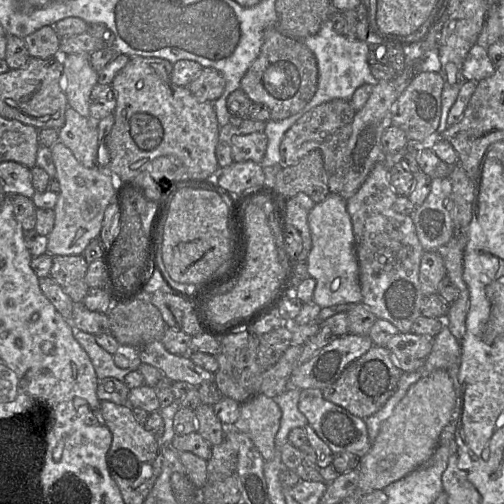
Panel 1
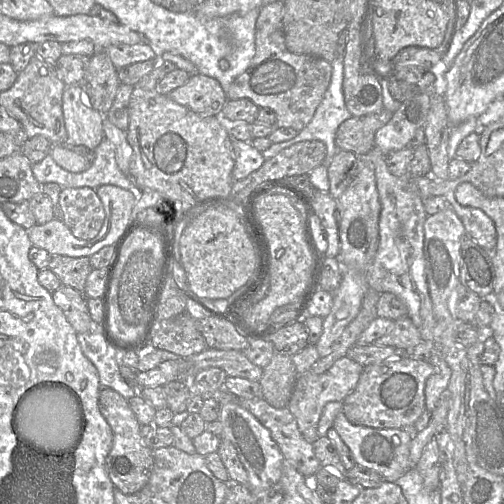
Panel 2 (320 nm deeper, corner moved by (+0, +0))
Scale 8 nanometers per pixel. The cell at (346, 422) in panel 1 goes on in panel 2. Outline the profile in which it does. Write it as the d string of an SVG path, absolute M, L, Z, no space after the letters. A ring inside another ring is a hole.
M338 413L333 427L349 448L356 465L371 469L386 482L395 483L408 471L410 443L413 435L406 429L378 429L350 423L343 413Z

